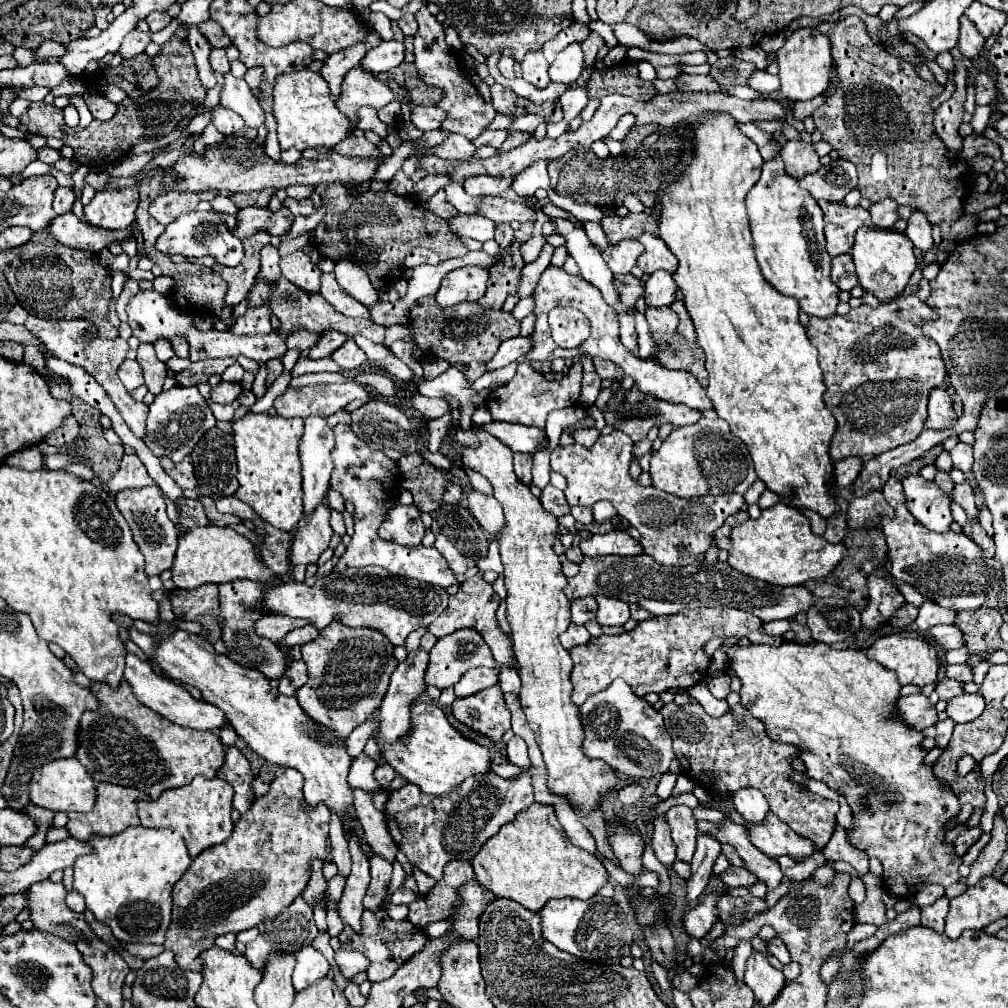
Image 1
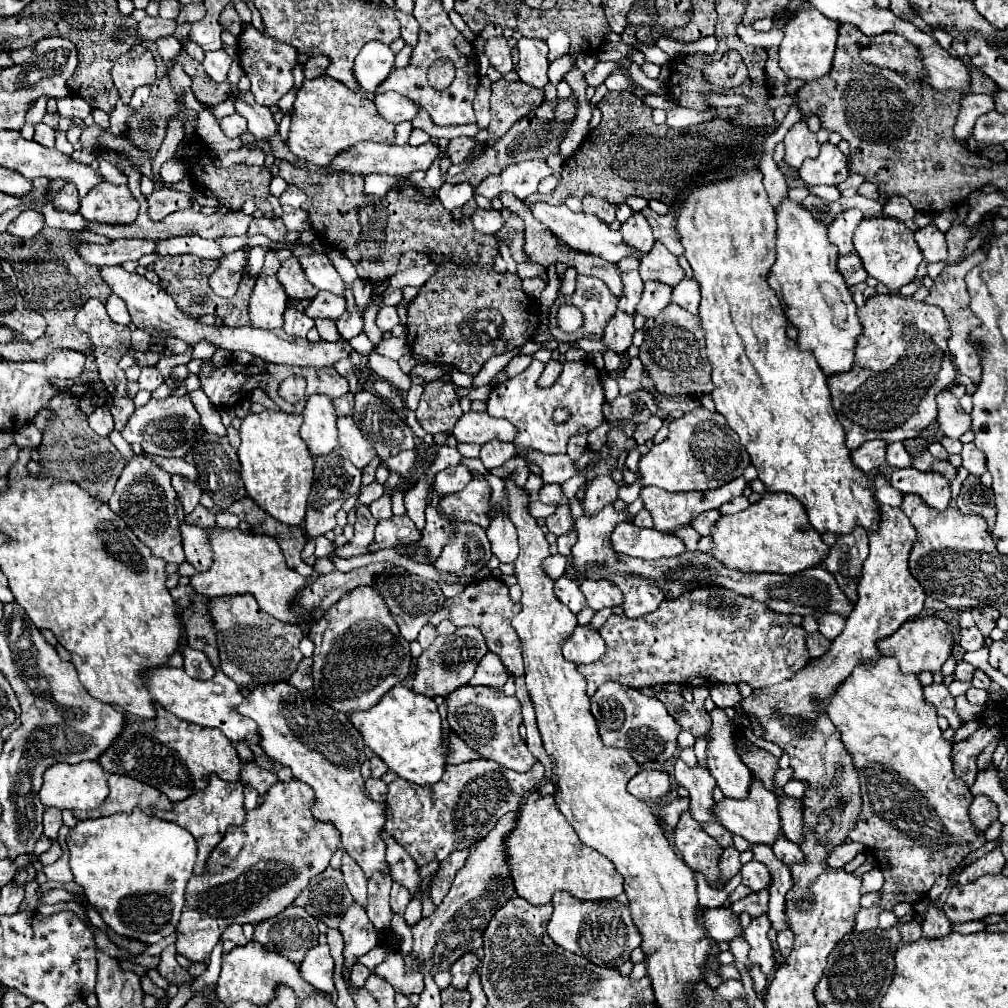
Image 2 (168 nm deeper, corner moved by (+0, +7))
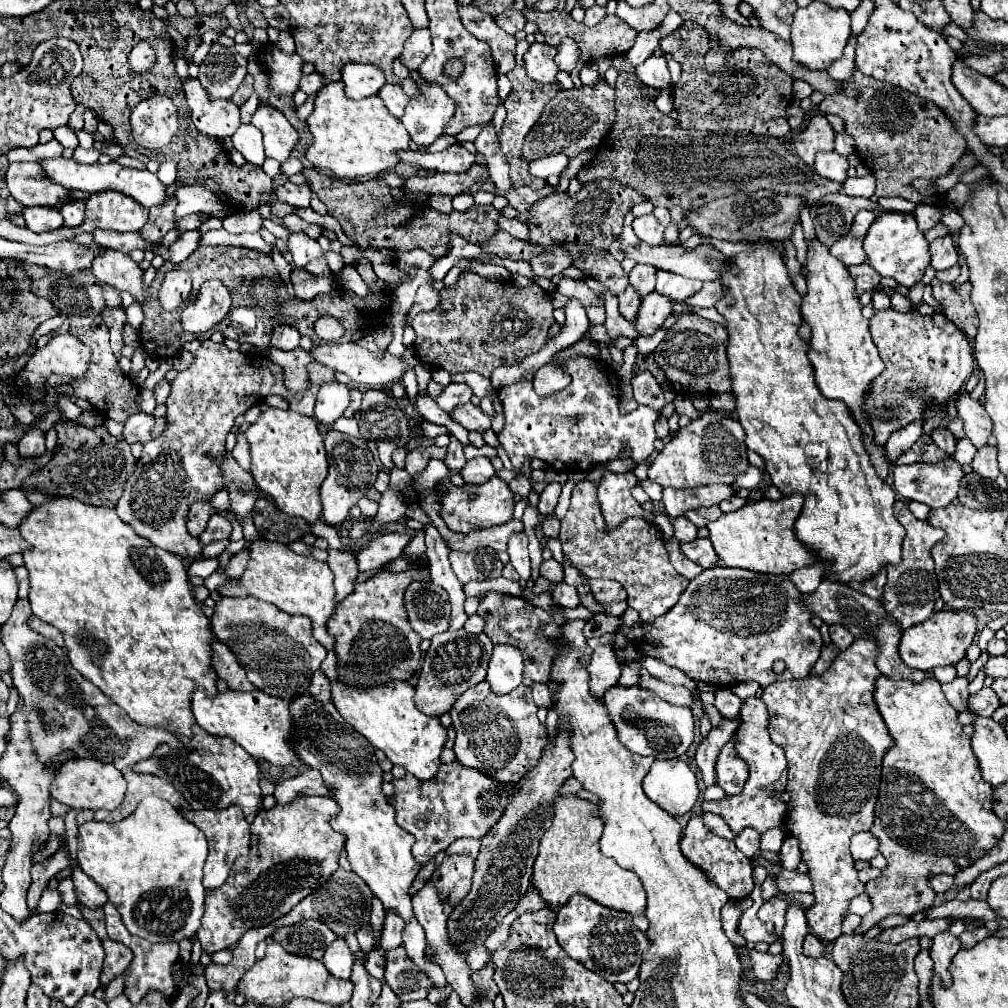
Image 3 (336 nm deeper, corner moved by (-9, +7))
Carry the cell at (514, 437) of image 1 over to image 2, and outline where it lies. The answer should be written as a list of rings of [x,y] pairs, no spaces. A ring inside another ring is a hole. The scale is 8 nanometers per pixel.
[[[474,410],[464,412],[452,432],[458,442],[474,442],[474,444],[484,444],[494,438],[502,442],[510,442],[516,436],[516,430],[508,420],[490,418],[490,414],[486,412],[480,414]]]

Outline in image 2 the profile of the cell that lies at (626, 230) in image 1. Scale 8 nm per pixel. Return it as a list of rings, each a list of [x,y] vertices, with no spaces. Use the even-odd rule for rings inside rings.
[[[647,207],[642,210],[642,215],[646,218],[652,230],[654,230],[654,238],[660,240],[662,244],[666,244],[666,248],[668,248],[674,256],[682,256],[680,236],[678,236],[678,230],[674,228],[676,212],[670,210],[666,216],[658,216],[657,213]]]

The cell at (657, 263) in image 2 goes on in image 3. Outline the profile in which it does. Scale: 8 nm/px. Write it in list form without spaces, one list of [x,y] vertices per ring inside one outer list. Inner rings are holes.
[[[657,270],[657,292],[669,296],[675,302],[687,300],[701,286],[703,286],[701,280],[691,280],[691,278],[683,278],[667,270]]]

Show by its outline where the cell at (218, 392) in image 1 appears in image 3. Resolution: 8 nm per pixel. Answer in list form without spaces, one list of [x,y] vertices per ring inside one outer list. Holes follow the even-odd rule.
[[[203,340],[201,348],[195,352],[195,364],[189,370],[179,372],[171,382],[171,394],[167,398],[167,432],[145,444],[143,458],[137,460],[135,472],[127,480],[125,492],[115,506],[119,518],[157,548],[179,558],[199,558],[203,546],[187,532],[185,520],[193,502],[209,500],[211,494],[223,486],[219,464],[233,420],[239,414],[245,414],[253,404],[261,402],[267,394],[277,394],[289,402],[291,410],[313,416],[319,388],[337,378],[333,370],[315,362],[311,362],[307,370],[311,374],[309,392],[305,392],[305,396],[289,394],[283,386],[281,366],[269,362],[257,352],[233,352],[225,344]]]

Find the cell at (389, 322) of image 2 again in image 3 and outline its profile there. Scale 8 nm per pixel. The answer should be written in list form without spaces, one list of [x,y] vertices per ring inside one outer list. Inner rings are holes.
[[[423,284],[423,286],[419,286],[419,290],[415,294],[415,302],[413,302],[411,310],[407,312],[407,318],[413,318],[415,314],[419,314],[423,310],[431,310],[431,308],[435,308],[435,304],[439,304],[439,294],[433,290],[431,284]]]

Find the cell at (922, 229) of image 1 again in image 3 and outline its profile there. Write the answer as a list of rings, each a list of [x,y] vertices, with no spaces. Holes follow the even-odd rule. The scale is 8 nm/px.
[[[947,234],[947,236],[941,236],[941,238],[935,238],[931,244],[931,266],[935,270],[947,270],[951,268],[955,262],[957,262],[957,250],[955,250],[955,242],[953,242],[953,236]]]

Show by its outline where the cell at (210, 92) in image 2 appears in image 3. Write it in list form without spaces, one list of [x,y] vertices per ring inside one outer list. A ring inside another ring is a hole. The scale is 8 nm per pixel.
[[[247,74],[245,76],[245,80],[243,80],[243,84],[237,88],[237,92],[231,96],[231,100],[237,104],[237,106],[241,106],[249,96],[251,96],[251,92],[253,92],[253,78]]]

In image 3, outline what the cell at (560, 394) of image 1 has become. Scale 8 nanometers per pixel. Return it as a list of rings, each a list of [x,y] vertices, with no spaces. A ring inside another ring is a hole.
[[[577,356],[567,360],[565,368],[573,380],[565,390],[553,396],[537,396],[529,380],[505,386],[497,392],[505,414],[505,426],[497,436],[513,466],[519,470],[525,456],[529,456],[561,472],[585,472],[597,464],[615,460],[623,446],[631,448],[635,462],[645,460],[653,452],[657,438],[653,426],[659,412],[649,406],[639,406],[631,414],[619,414],[619,378],[607,362]],[[573,418],[577,418],[577,424],[571,422]]]

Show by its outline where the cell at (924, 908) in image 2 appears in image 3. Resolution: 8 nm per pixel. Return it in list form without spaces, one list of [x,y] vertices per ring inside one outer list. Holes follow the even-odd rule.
[[[939,932],[933,938],[933,946],[931,946],[931,958],[933,958],[933,970],[941,976],[943,984],[951,984],[949,980],[949,964],[951,958],[955,956],[955,952],[959,952],[961,942],[957,936],[953,936],[951,932]]]

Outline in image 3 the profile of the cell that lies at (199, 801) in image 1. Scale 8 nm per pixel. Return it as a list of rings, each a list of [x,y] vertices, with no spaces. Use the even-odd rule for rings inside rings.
[[[235,804],[229,808],[223,808],[223,810],[189,810],[185,814],[185,818],[189,822],[193,822],[195,826],[199,826],[209,840],[209,856],[207,856],[205,870],[203,870],[203,886],[217,888],[227,880],[235,858],[249,852],[249,840],[251,840],[249,822],[245,820],[243,810],[239,810],[239,806],[235,806]]]

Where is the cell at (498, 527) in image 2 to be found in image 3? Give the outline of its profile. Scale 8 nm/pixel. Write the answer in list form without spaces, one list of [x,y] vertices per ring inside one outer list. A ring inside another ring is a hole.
[[[523,532],[511,534],[509,544],[507,544],[507,554],[509,554],[509,564],[519,572],[523,580],[529,580],[531,574],[531,564],[529,564],[529,552],[527,552],[527,536]]]

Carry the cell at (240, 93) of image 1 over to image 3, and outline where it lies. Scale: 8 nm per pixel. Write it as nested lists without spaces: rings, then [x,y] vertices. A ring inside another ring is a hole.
[[[261,104],[251,118],[251,124],[263,132],[263,146],[269,158],[275,158],[279,162],[289,158],[299,134],[277,108]]]

